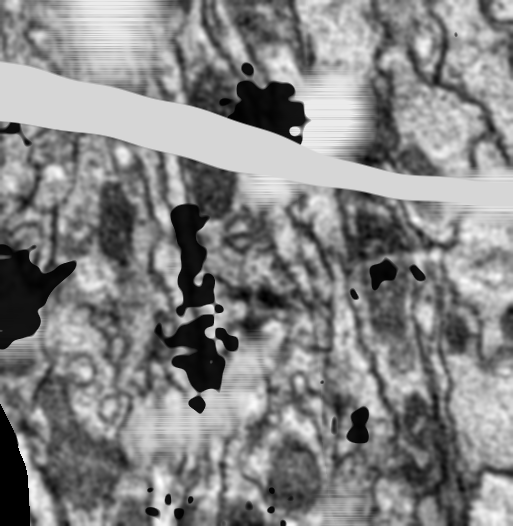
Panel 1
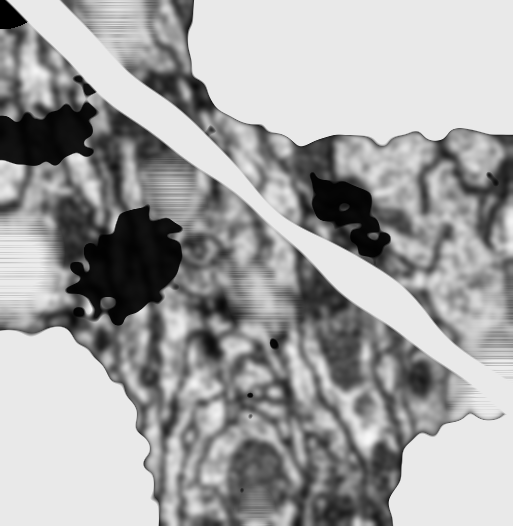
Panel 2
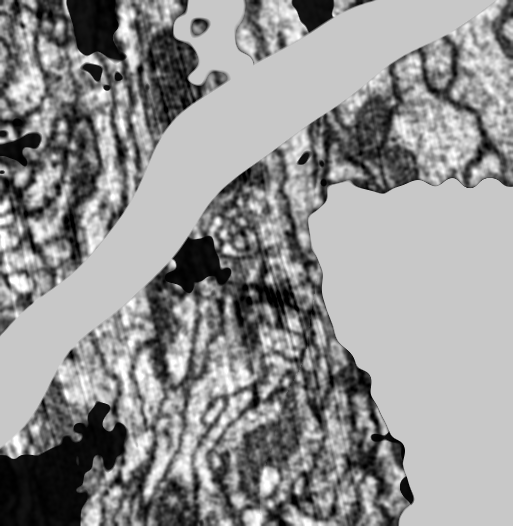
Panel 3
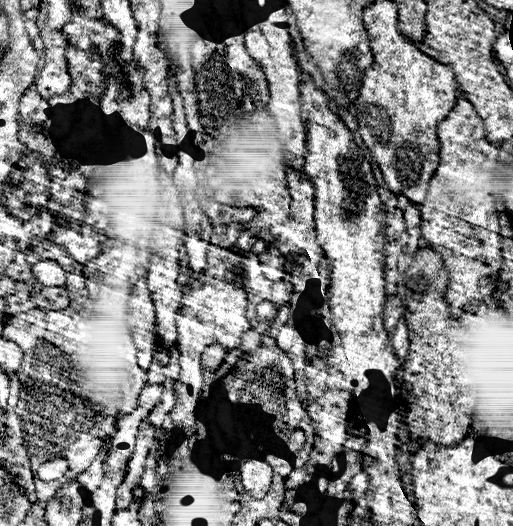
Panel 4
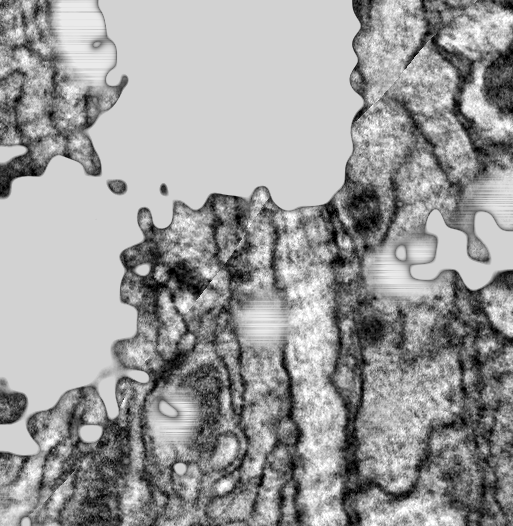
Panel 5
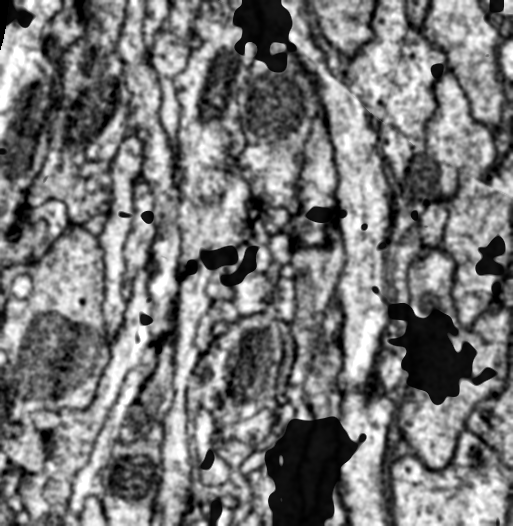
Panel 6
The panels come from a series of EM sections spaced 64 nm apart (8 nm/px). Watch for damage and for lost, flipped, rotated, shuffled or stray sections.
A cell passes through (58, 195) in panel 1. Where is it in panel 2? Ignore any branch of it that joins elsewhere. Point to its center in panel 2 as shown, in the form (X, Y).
(7, 171)

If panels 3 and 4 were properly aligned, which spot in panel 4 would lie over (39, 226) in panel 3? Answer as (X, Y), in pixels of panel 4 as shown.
(65, 214)

